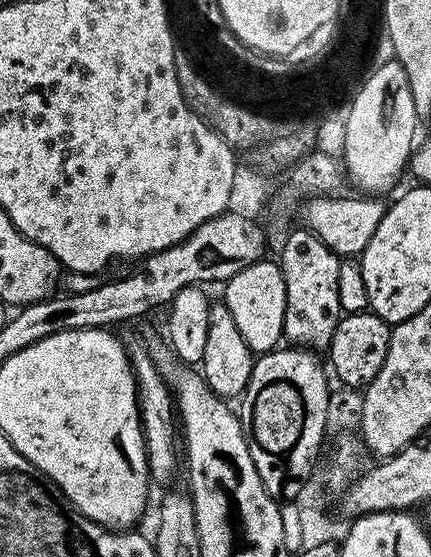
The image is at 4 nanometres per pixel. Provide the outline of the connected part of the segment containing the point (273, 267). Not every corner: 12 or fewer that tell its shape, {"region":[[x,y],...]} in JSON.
{"region":[[270,258],[225,281],[251,352],[283,343],[284,274]]}

